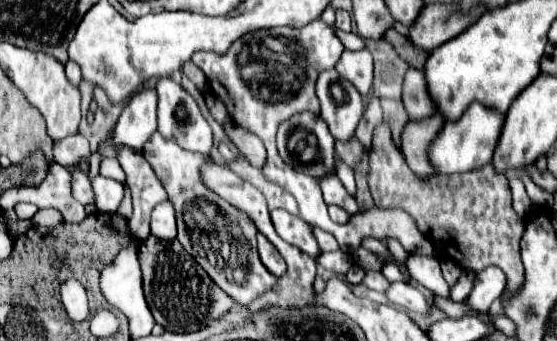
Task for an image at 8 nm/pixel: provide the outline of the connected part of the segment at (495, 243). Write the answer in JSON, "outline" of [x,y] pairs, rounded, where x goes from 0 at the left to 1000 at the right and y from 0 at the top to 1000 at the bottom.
{"outline":[[[693,361],[671,378],[664,431],[664,560],[675,607],[715,607],[732,619],[754,677],[772,689],[779,718],[797,754],[811,754],[829,789],[865,795],[876,777],[890,777],[908,801],[912,836],[901,871],[916,865],[941,830],[941,783],[934,765],[934,701],[944,648],[919,613],[919,578],[912,525],[883,484],[833,507],[833,513],[776,513],[776,525],[747,525],[704,413],[700,372]]]}

